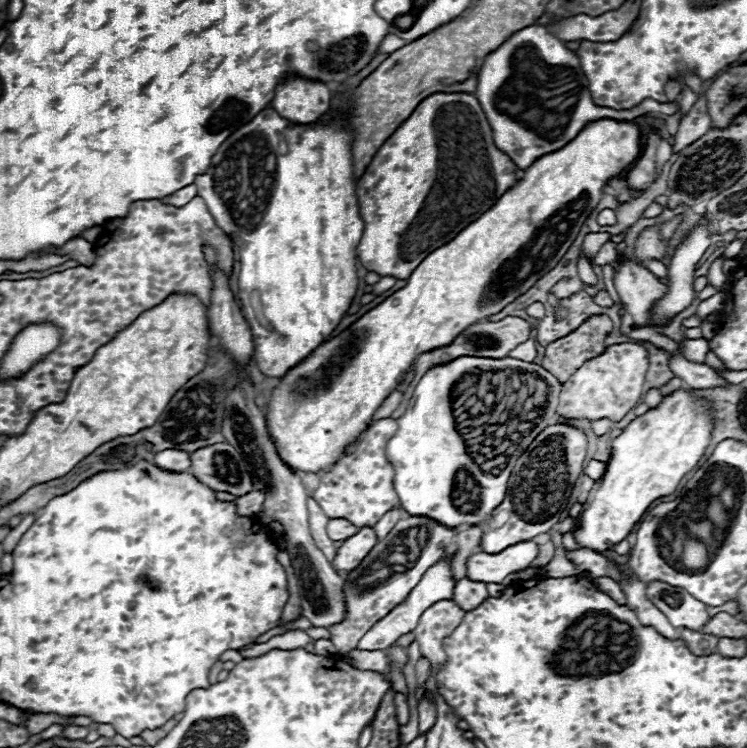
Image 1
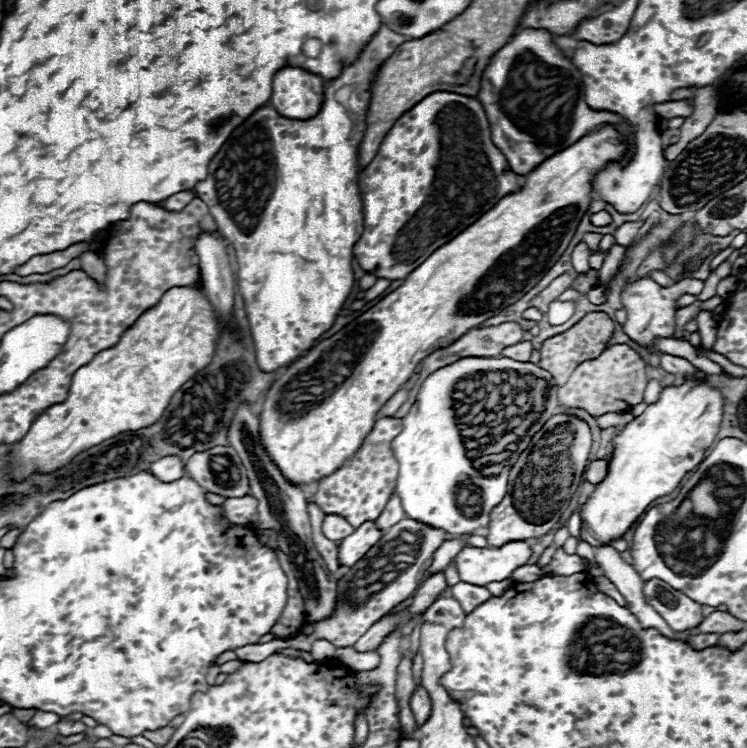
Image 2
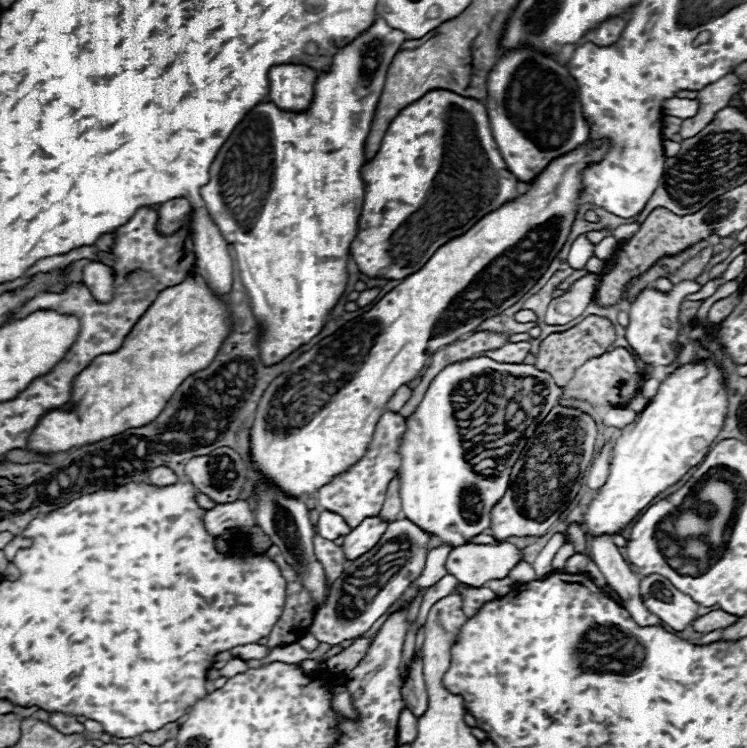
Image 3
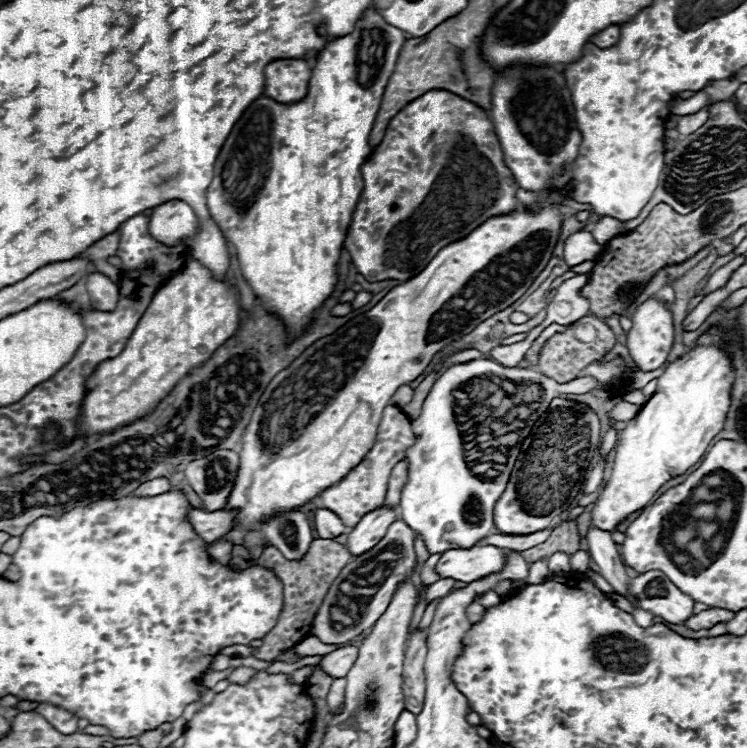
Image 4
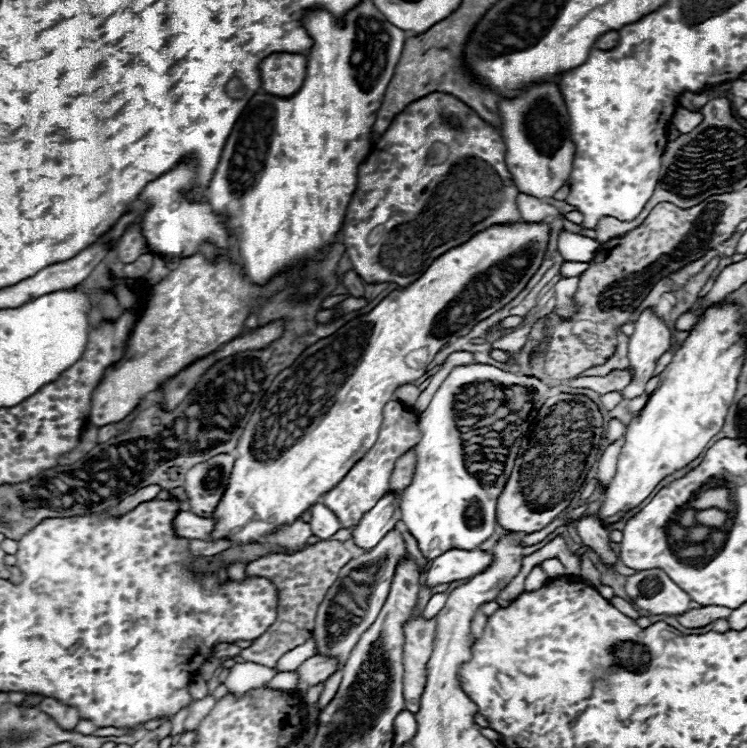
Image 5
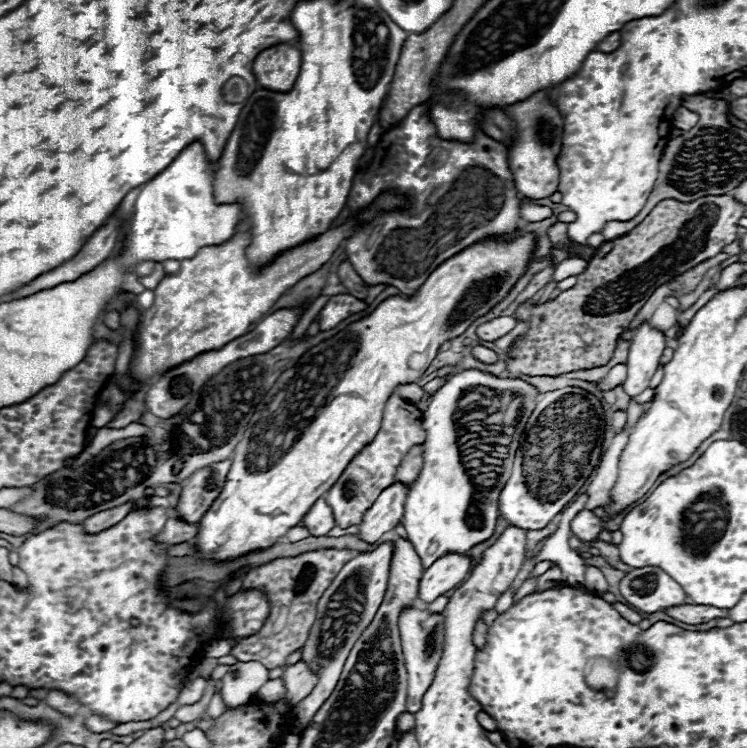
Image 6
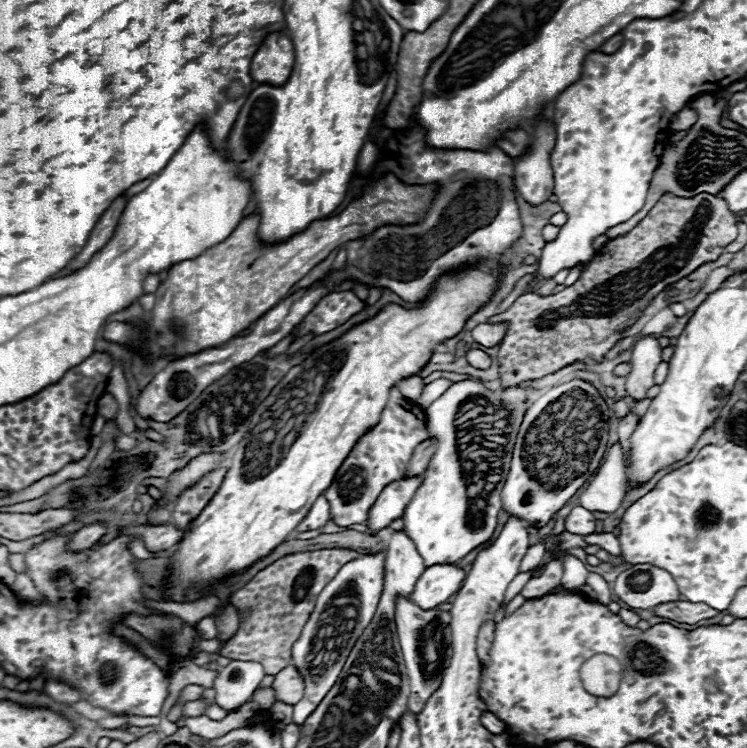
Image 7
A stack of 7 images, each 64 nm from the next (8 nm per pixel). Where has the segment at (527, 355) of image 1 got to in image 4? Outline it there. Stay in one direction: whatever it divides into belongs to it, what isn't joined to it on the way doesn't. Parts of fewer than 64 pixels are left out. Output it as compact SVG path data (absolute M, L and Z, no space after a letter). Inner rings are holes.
M522 340L522 342L516 342L516 344L510 344L510 346L496 346L490 350L490 356L498 362L498 364L504 364L504 366L518 366L520 360L524 358L524 354L528 352L530 348L530 340Z

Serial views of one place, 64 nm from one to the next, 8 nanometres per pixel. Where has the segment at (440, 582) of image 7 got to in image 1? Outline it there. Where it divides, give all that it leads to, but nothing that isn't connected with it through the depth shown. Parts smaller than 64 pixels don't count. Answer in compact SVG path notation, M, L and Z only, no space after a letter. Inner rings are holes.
M534 540L512 544L498 554L478 552L468 560L468 578L478 582L500 584L504 576L528 568L536 556L538 556L538 544Z

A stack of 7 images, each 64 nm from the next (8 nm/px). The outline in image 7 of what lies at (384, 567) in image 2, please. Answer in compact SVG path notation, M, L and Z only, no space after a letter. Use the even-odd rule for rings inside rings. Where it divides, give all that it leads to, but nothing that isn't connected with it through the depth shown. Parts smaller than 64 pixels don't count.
M380 552L380 556L358 556L356 560L350 560L344 568L340 568L340 572L320 592L314 612L310 614L300 640L292 648L292 662L296 664L296 668L300 668L306 684L302 700L294 706L294 724L304 724L304 720L316 710L320 700L324 700L324 696L336 684L354 642L370 624L384 588L384 560L384 552Z

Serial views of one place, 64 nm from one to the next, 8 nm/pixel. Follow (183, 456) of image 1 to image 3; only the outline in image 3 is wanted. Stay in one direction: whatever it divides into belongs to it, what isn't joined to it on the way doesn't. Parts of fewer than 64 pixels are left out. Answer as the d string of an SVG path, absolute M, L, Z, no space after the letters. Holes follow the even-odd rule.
M160 466L160 468L154 468L150 472L150 482L156 484L156 486L170 486L174 484L178 478L174 474L174 470L170 470L168 466Z

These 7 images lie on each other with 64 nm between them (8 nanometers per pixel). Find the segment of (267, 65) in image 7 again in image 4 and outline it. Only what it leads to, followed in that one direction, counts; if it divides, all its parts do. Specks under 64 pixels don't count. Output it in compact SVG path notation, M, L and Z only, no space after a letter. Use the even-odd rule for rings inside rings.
M304 60L270 62L264 68L264 78L266 78L264 96L282 104L300 102L308 94L310 76L312 76L312 64Z

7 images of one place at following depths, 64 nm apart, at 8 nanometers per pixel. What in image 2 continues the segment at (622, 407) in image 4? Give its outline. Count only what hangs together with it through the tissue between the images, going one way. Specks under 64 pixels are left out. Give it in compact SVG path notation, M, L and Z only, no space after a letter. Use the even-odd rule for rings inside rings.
M604 414L596 422L598 422L598 428L604 430L604 428L610 428L610 426L624 426L632 418L634 418L632 414Z

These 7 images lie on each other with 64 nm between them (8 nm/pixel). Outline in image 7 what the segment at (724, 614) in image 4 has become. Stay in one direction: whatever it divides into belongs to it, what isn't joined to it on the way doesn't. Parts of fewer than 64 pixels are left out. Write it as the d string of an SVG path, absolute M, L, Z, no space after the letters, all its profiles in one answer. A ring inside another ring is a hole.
M686 600L662 604L654 612L662 618L670 618L670 620L684 622L684 624L696 624L700 620L708 620L708 618L714 618L718 614L714 608L710 608L706 604L692 604Z

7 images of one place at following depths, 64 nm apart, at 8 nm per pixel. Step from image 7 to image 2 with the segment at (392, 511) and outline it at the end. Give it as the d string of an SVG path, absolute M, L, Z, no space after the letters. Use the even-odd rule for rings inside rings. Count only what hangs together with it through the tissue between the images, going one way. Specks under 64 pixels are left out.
M364 522L360 528L356 528L350 536L346 536L340 544L340 564L352 566L356 560L360 560L378 540L382 538L382 532L376 528L374 522Z

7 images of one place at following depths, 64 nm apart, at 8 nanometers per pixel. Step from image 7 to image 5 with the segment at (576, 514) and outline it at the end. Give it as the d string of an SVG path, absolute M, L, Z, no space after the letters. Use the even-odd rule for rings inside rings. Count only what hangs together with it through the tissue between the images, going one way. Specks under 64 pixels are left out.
M588 516L588 518L580 520L578 534L582 538L582 544L590 546L608 568L614 568L614 564L618 560L618 554L610 548L610 542L612 542L610 540L610 530L604 528L598 518Z

